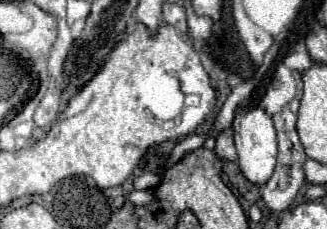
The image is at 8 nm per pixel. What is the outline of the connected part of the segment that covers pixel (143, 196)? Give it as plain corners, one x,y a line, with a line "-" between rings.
133,191
129,195
129,201
133,201
135,205
147,205
151,201
155,201
155,191

